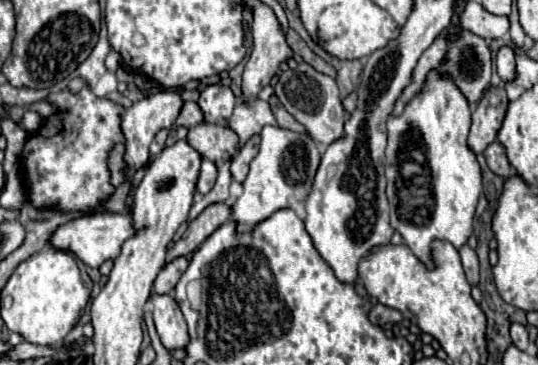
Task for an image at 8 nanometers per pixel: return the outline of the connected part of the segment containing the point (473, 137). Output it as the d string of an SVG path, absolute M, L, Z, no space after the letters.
M505 85L489 87L481 97L479 105L471 115L471 131L469 131L469 147L475 153L481 153L489 143L497 139L497 131L501 129L509 99L505 93Z

